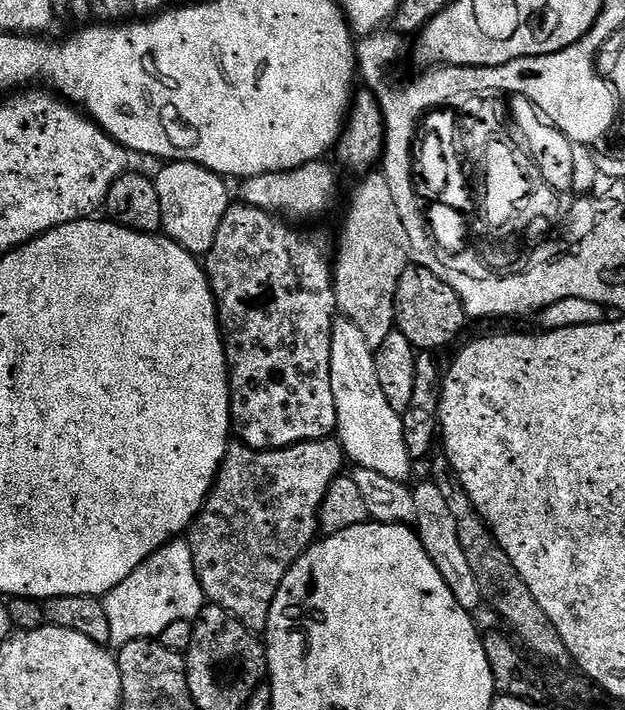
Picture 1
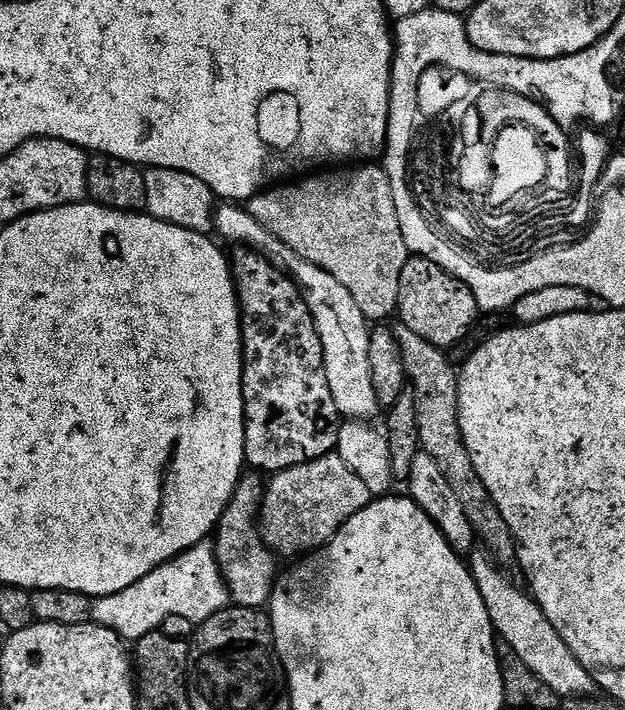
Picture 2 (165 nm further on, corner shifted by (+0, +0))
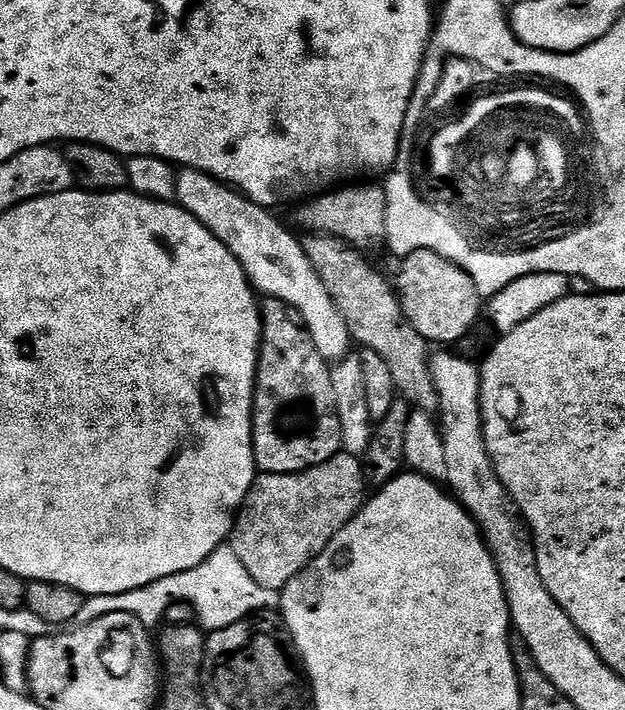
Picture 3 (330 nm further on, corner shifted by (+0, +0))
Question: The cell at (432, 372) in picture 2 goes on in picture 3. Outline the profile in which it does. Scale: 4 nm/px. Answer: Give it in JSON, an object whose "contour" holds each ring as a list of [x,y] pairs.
{"contour":[[[308,234],[303,237],[304,252],[310,258],[316,273],[322,278],[330,298],[338,306],[348,329],[352,332],[353,341],[361,349],[372,348],[374,354],[385,359],[386,366],[390,366],[390,375],[396,383],[397,393],[407,400],[413,409],[435,413],[440,407],[440,396],[436,393],[434,378],[432,377],[432,362],[430,359],[430,345],[427,340],[410,326],[406,314],[400,305],[399,295],[390,283],[370,261],[364,257],[361,249],[350,245],[345,240],[339,240],[333,236],[321,236],[319,234]]]}

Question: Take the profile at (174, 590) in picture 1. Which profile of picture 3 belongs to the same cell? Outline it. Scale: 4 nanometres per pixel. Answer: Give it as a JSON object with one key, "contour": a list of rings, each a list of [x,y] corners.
{"contour":[[[221,546],[206,558],[206,562],[198,562],[190,570],[182,570],[178,574],[170,574],[170,578],[158,578],[158,582],[150,582],[150,586],[142,586],[138,590],[130,590],[126,594],[115,597],[114,608],[118,612],[129,612],[145,626],[159,625],[165,619],[167,610],[178,603],[189,604],[195,612],[195,619],[205,633],[217,632],[226,626],[234,626],[234,622],[247,620],[263,608],[280,607],[280,592],[266,590],[250,578],[246,566],[242,566],[238,554],[230,546]]]}

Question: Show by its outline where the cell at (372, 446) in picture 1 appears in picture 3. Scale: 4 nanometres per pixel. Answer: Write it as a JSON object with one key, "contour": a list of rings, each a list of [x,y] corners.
{"contour":[[[185,168],[177,175],[175,203],[194,214],[194,218],[198,218],[206,230],[210,230],[228,247],[230,254],[238,258],[257,293],[288,305],[308,330],[322,358],[339,362],[349,355],[351,348],[348,347],[354,344],[352,332],[334,298],[330,298],[322,278],[314,270],[304,252],[303,243],[295,240],[272,217],[275,215],[269,209],[260,207],[235,188],[193,168]]]}

